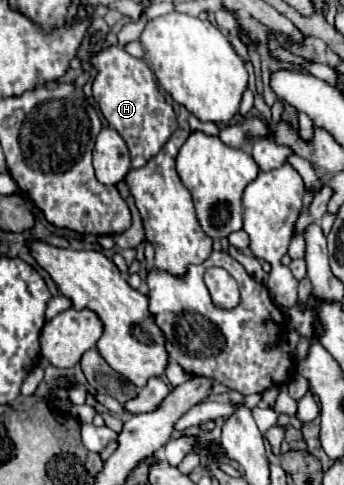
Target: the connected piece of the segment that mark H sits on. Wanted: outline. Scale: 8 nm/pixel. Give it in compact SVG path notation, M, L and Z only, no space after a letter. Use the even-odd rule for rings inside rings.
M108 47L102 53L94 55L92 63L98 69L92 91L102 109L102 115L110 127L114 127L126 141L132 157L132 167L144 167L178 129L174 109L158 91L154 73L144 59L136 59L120 47Z

